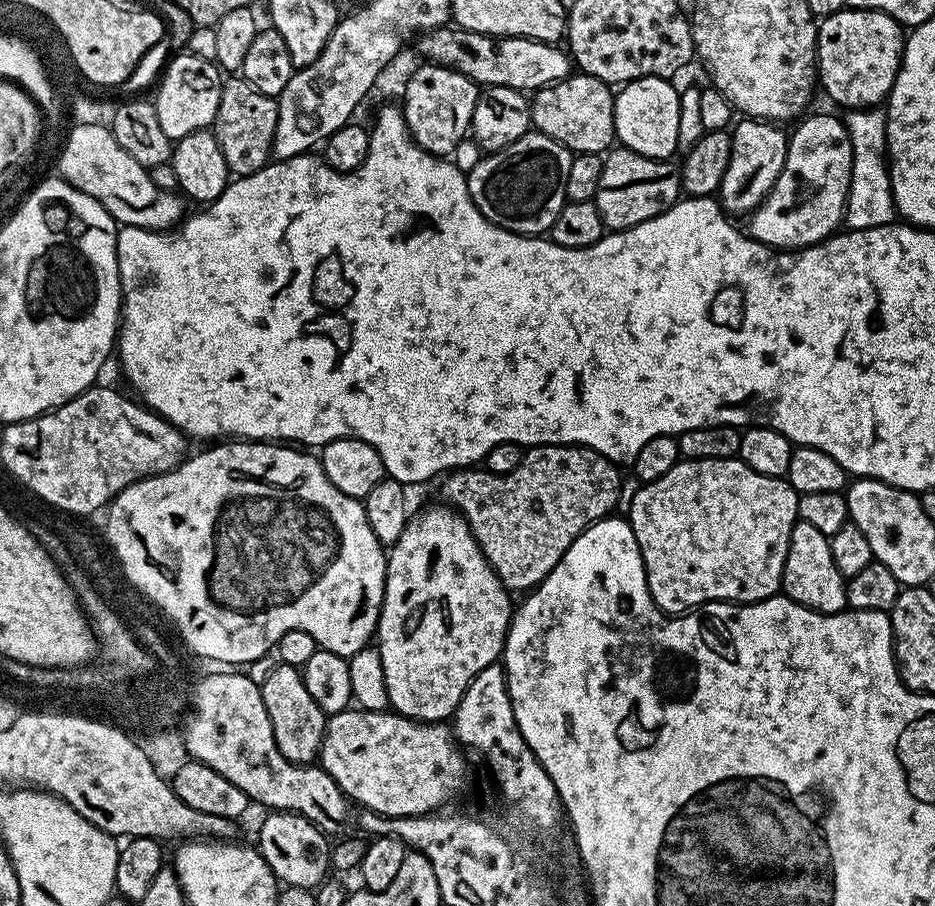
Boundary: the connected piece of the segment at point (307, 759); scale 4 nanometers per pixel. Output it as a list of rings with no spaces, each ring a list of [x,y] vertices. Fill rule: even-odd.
[[[281,663],[275,667],[260,684],[262,702],[266,702],[270,726],[274,730],[274,742],[278,742],[278,750],[282,750],[290,762],[312,764],[319,757],[324,741],[326,713],[320,709],[318,702],[314,702],[314,698],[310,698],[301,669]]]

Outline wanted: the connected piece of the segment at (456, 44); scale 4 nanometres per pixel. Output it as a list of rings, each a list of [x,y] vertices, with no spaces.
[[[445,26],[423,33],[417,40],[420,41],[416,48],[427,63],[441,64],[466,74],[477,86],[506,86],[535,94],[539,88],[548,88],[574,72],[574,61],[563,47],[525,36],[487,36],[459,26]]]

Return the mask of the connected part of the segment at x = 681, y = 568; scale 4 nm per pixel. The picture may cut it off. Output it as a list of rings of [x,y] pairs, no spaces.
[[[706,458],[705,460],[681,459],[662,478],[647,481],[632,496],[632,505],[626,511],[626,519],[634,530],[634,538],[640,547],[642,562],[646,570],[646,582],[654,602],[661,612],[669,614],[684,614],[689,610],[695,610],[705,604],[713,602],[731,602],[734,604],[756,604],[759,600],[765,600],[777,595],[784,583],[784,567],[786,566],[786,554],[790,546],[790,534],[794,530],[798,519],[798,502],[800,496],[787,479],[779,476],[767,476],[758,474],[758,470],[750,470],[750,466],[743,464],[738,458],[727,460],[726,458]]]

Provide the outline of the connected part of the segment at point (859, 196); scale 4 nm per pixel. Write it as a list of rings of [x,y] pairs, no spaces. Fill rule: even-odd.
[[[880,106],[853,108],[842,116],[844,129],[848,131],[852,147],[852,177],[846,205],[846,224],[849,229],[859,230],[893,223],[898,213],[892,197],[892,179],[886,163],[888,155],[888,118]]]

